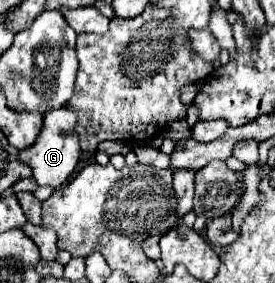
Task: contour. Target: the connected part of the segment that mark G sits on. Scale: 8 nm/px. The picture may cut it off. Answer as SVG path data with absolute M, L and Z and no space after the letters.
M59 108L59 110L53 110L49 114L45 114L43 118L43 130L41 130L41 136L37 138L37 142L19 152L19 160L23 164L29 164L31 170L33 170L33 180L37 182L37 186L49 186L53 190L57 190L59 186L63 186L67 182L67 178L71 176L71 172L75 170L77 162L79 162L79 144L77 144L77 136L61 136L61 130L63 132L71 132L73 126L75 126L75 120L77 120L77 114L69 108Z

